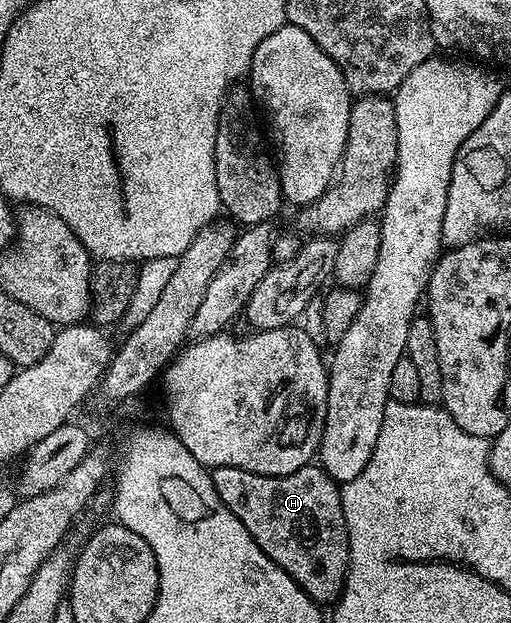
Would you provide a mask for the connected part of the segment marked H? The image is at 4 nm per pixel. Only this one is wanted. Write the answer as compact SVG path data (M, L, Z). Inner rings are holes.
M319 464L286 476L266 476L233 466L211 471L214 492L250 532L250 536L318 604L335 603L348 575L348 533L342 516L340 486Z

